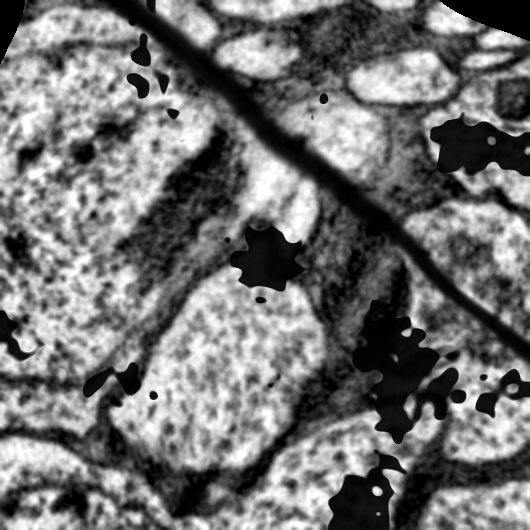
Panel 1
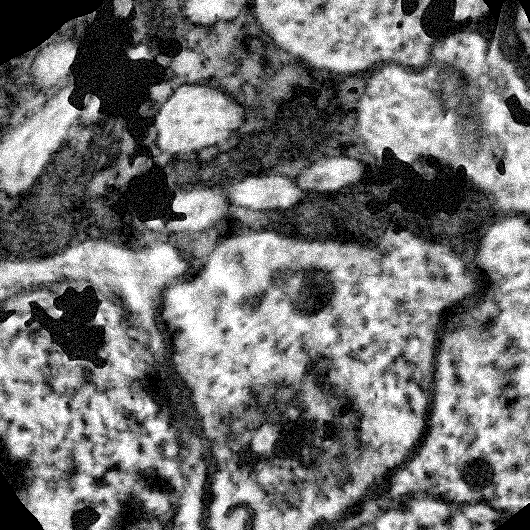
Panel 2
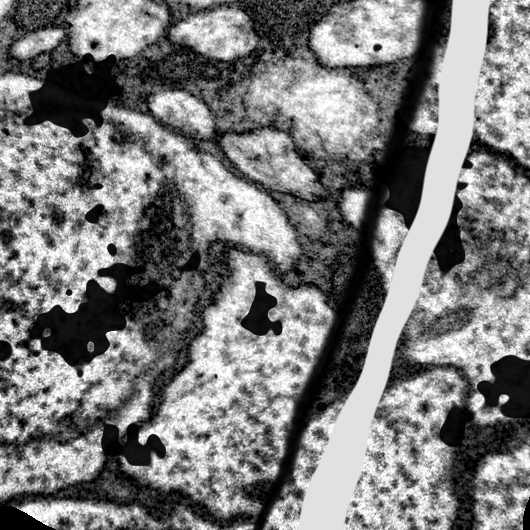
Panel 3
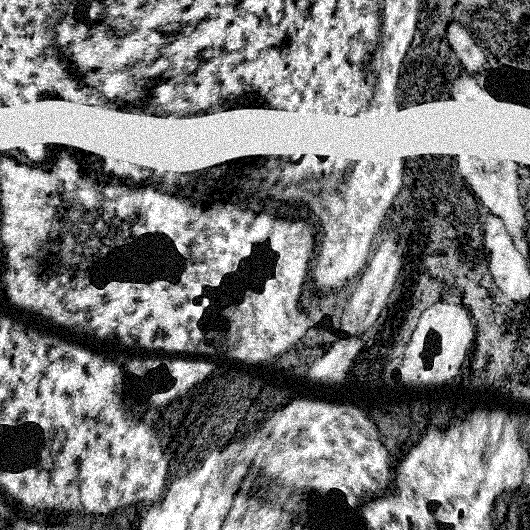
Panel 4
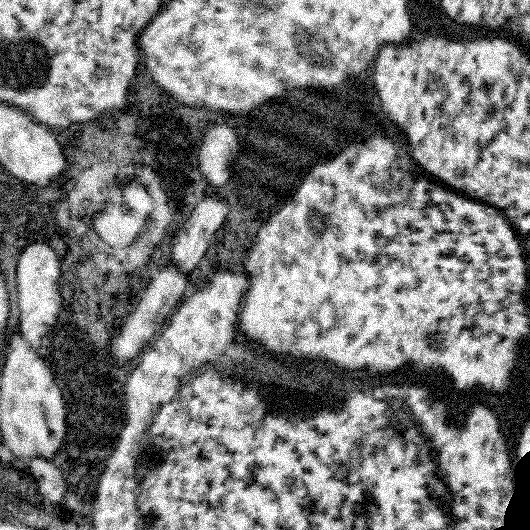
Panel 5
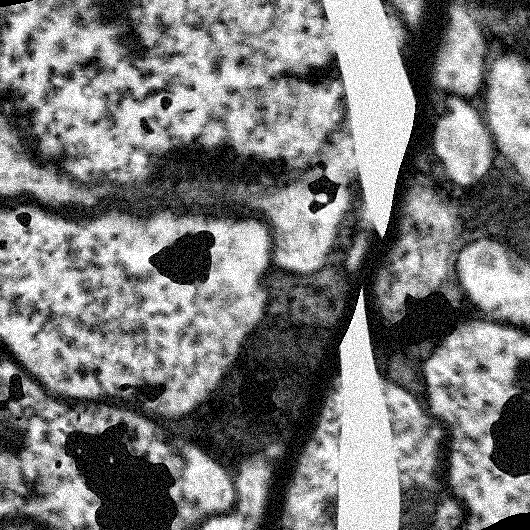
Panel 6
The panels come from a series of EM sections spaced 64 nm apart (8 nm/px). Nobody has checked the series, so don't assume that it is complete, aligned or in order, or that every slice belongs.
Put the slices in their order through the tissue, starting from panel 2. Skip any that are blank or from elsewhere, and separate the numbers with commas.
2, 4, 5, 6, 3, 1

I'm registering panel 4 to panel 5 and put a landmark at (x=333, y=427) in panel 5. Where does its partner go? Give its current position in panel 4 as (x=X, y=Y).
(x=208, y=95)

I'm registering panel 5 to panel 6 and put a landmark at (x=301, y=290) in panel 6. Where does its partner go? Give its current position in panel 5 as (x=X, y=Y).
(x=240, y=242)

